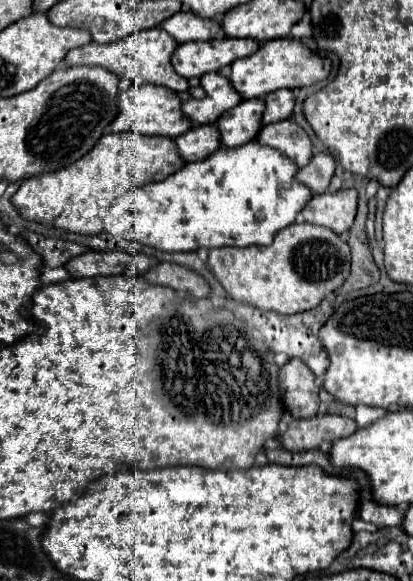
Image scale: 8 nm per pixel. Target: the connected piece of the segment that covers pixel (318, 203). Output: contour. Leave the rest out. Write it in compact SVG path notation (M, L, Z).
M355 188L315 194L303 208L303 218L305 222L323 224L333 228L337 234L343 234L351 228L355 220L357 198L359 194Z

